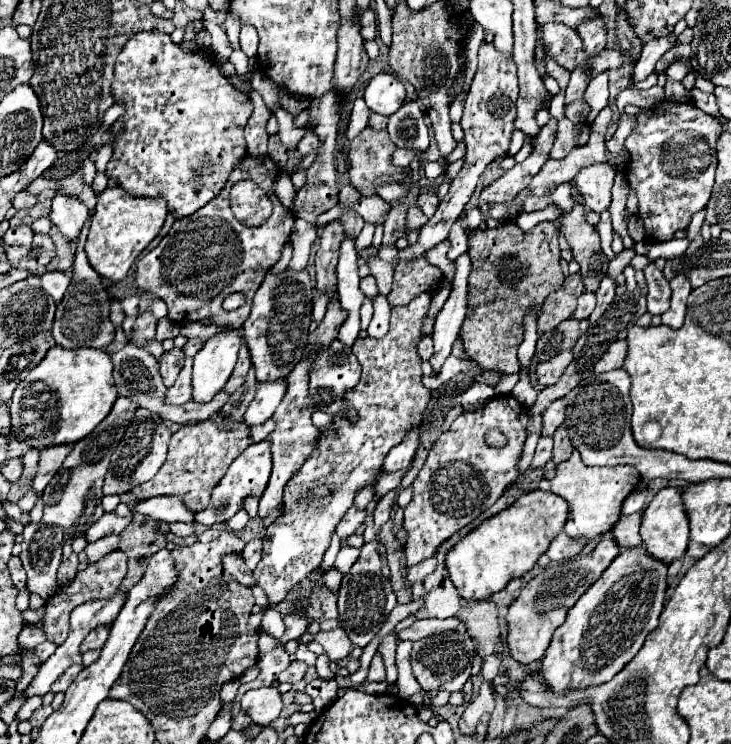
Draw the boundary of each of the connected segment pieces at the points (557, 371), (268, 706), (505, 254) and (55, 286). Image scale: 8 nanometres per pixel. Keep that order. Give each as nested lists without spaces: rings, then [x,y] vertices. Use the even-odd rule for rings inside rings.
[[[562,352],[562,354],[558,354],[558,356],[554,356],[552,360],[548,360],[548,362],[540,362],[538,364],[538,382],[540,382],[540,386],[542,388],[546,388],[546,386],[552,386],[562,374],[564,374],[564,370],[568,368],[568,364],[572,362],[572,352]]]
[[[274,686],[248,690],[242,696],[242,712],[252,718],[258,726],[270,726],[282,712],[280,692]]]
[[[506,222],[498,230],[480,230],[470,242],[470,258],[472,258],[472,272],[470,272],[470,300],[468,306],[472,314],[464,320],[462,342],[464,350],[470,360],[486,370],[500,370],[504,374],[520,372],[520,362],[516,358],[516,346],[520,346],[524,338],[522,316],[524,312],[534,306],[538,312],[544,298],[562,284],[564,276],[560,270],[560,248],[558,248],[558,230],[552,222],[540,222],[532,232],[522,234],[522,230],[514,222]]]
[[[44,272],[40,274],[40,280],[42,280],[42,288],[56,300],[60,302],[66,288],[70,286],[70,276],[66,276],[64,272]]]

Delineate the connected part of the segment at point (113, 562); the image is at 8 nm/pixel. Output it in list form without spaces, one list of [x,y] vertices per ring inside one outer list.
[[[114,550],[110,554],[106,554],[102,560],[94,562],[94,564],[88,564],[86,570],[78,572],[76,578],[68,584],[68,586],[62,586],[48,602],[46,602],[46,614],[44,614],[44,620],[42,620],[42,630],[46,634],[46,640],[54,642],[54,644],[62,644],[68,636],[68,616],[70,612],[84,604],[84,602],[90,602],[90,600],[98,600],[98,598],[108,598],[112,596],[120,582],[124,580],[126,576],[126,554],[122,550]]]

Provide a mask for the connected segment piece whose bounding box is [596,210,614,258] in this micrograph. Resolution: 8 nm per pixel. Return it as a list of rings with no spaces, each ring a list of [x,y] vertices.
[[[610,210],[602,212],[600,216],[602,216],[602,218],[600,218],[596,230],[598,230],[600,238],[602,238],[602,252],[604,252],[608,258],[612,258],[614,252],[612,252],[612,248],[610,248],[610,244],[612,244],[612,218],[610,218]]]

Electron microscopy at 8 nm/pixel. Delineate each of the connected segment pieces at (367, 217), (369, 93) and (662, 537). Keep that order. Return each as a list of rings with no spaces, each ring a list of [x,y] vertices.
[[[362,196],[362,200],[354,206],[354,210],[364,218],[364,222],[380,226],[386,222],[386,218],[390,214],[390,204],[386,200],[382,200],[380,196],[372,196],[372,198]]]
[[[382,72],[368,82],[364,90],[364,100],[372,112],[390,116],[404,104],[406,90],[394,74]]]
[[[676,486],[662,488],[652,498],[652,502],[646,506],[644,516],[642,516],[640,536],[642,536],[642,542],[646,544],[646,550],[654,558],[658,558],[666,564],[684,556],[684,552],[688,548],[688,514],[686,514],[686,508],[682,502],[682,490],[680,488],[676,488]]]

